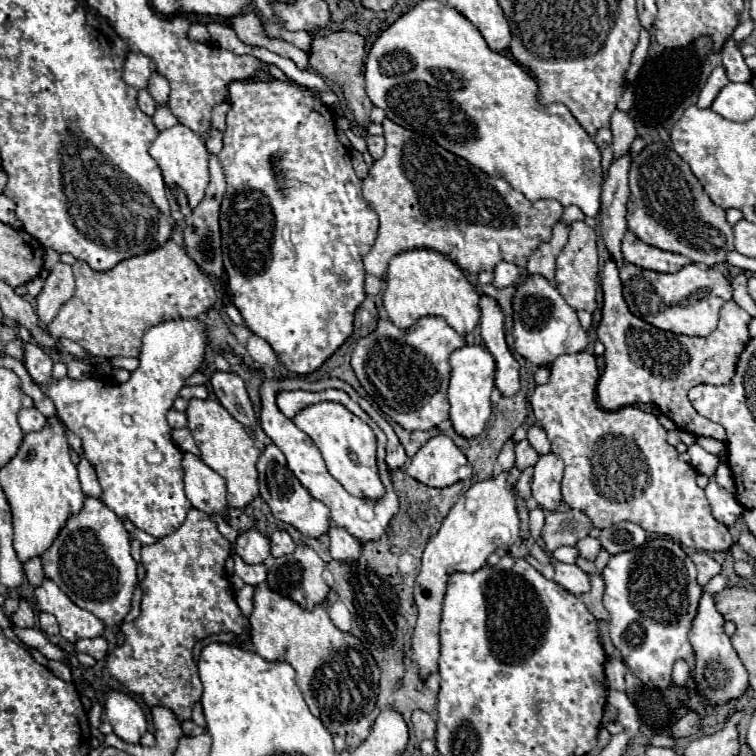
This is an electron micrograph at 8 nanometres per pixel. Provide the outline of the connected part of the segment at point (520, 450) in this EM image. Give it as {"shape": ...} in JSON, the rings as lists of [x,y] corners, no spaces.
{"shape":[[[528,439],[516,443],[516,467],[518,469],[526,469],[530,465],[536,465],[536,459],[538,459],[538,453],[532,449]]]}

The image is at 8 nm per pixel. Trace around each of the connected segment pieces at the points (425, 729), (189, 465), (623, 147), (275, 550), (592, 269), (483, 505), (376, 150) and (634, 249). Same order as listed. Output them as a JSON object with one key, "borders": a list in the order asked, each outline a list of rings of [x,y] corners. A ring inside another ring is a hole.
{"borders":[[[[416,711],[412,715],[412,725],[414,725],[414,733],[416,733],[416,739],[418,741],[424,741],[424,739],[434,739],[436,735],[436,723],[432,719],[432,715],[424,713],[424,711]]],[[[184,453],[184,485],[190,503],[204,513],[226,511],[226,483],[198,455]]],[[[616,109],[610,119],[610,131],[614,135],[614,155],[624,155],[636,137],[636,125],[630,113]]],[[[274,531],[274,535],[270,537],[270,549],[272,549],[272,555],[274,557],[282,557],[282,555],[290,555],[296,545],[292,541],[292,537],[286,533],[286,531]]],[[[576,221],[570,227],[568,245],[560,251],[556,259],[556,287],[566,303],[576,311],[596,311],[596,291],[598,291],[598,251],[596,233],[584,221]]],[[[508,471],[474,483],[450,509],[442,527],[432,535],[422,553],[422,567],[414,585],[414,601],[418,605],[418,621],[412,635],[412,659],[420,667],[420,675],[428,677],[438,669],[440,657],[440,611],[448,577],[456,571],[474,573],[486,565],[490,553],[510,547],[518,539],[518,511],[514,487],[508,483]]],[[[368,135],[366,143],[368,143],[368,151],[372,159],[380,159],[384,155],[384,137],[382,135]]],[[[630,231],[624,235],[622,241],[622,253],[624,253],[624,261],[638,265],[642,269],[650,269],[650,271],[658,271],[658,273],[676,273],[678,269],[682,269],[684,265],[692,263],[688,257],[678,255],[678,253],[668,253],[662,249],[656,249],[652,245],[642,243],[640,239],[636,239],[636,235],[632,235]]]]}

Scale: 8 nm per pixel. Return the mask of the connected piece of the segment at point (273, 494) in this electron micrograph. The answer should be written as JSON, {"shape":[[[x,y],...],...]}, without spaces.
{"shape":[[[268,445],[262,451],[256,467],[258,467],[258,475],[260,475],[260,495],[268,503],[268,507],[276,519],[294,525],[302,535],[308,535],[314,539],[320,539],[322,535],[328,533],[328,529],[330,529],[328,507],[324,503],[316,501],[314,497],[310,497],[310,493],[302,487],[302,483],[296,479],[296,475],[288,469],[286,457],[276,445]]]}

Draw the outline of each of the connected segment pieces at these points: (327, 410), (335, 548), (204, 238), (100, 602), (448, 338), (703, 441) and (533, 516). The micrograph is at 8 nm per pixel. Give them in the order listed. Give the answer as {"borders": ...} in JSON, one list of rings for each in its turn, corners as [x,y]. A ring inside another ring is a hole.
{"borders":[[[[324,401],[302,409],[294,419],[298,429],[308,433],[316,447],[320,449],[330,475],[340,481],[340,485],[354,497],[380,499],[386,489],[380,481],[376,467],[376,435],[374,431],[356,415],[352,415],[344,405]]],[[[332,527],[328,539],[330,539],[330,555],[336,561],[356,561],[360,557],[362,543],[354,539],[348,531],[340,527]]],[[[210,155],[210,183],[206,189],[204,201],[192,211],[192,215],[186,217],[186,227],[184,227],[184,245],[188,255],[196,261],[196,265],[206,273],[206,275],[222,275],[222,249],[220,249],[220,225],[218,225],[218,211],[220,211],[220,201],[226,191],[226,179],[222,173],[222,167],[218,163],[216,155]]],[[[86,497],[82,511],[68,519],[66,527],[40,559],[46,577],[78,607],[94,613],[104,625],[120,625],[124,621],[138,583],[138,563],[130,555],[130,535],[124,523],[100,499]]],[[[422,317],[410,329],[398,329],[392,321],[380,319],[378,327],[356,343],[352,369],[382,413],[408,431],[426,431],[448,419],[448,357],[464,345],[464,337],[460,337],[442,317]]],[[[700,437],[696,443],[698,443],[702,449],[706,449],[708,453],[716,455],[716,457],[720,457],[720,447],[724,447],[724,443],[722,443],[722,441],[716,441],[716,439],[708,439],[708,437]]],[[[534,507],[530,511],[530,533],[534,535],[534,539],[542,547],[542,551],[548,553],[548,549],[546,549],[546,545],[542,541],[542,527],[544,527],[544,511],[540,507]]]]}

